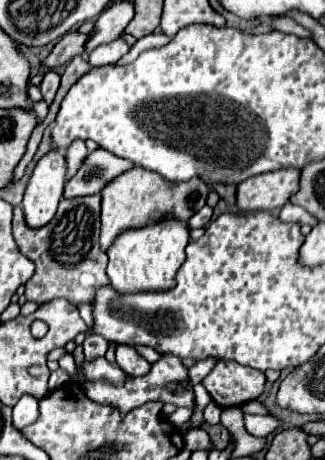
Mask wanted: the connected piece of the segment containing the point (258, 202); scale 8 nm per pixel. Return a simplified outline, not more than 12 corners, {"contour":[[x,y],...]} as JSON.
{"contour":[[297,168],[247,178],[237,206],[247,212],[281,208],[299,190]]}

